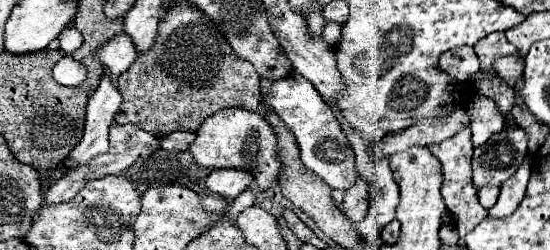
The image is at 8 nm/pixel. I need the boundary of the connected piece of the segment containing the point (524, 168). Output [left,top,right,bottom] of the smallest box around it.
[489,158,531,218]

